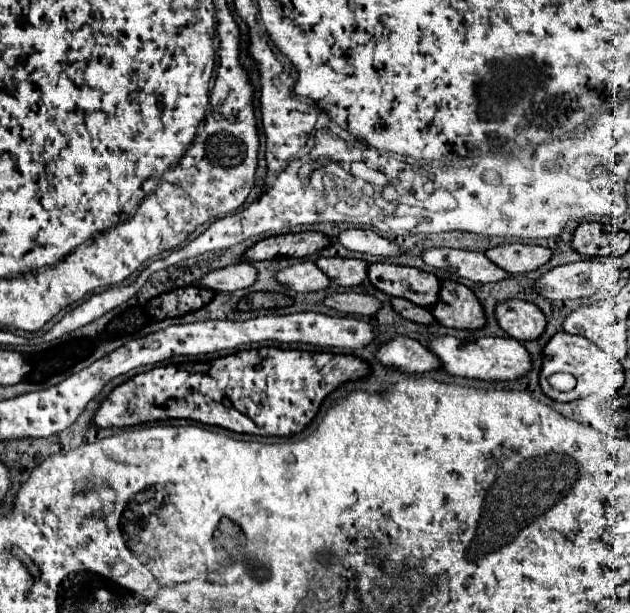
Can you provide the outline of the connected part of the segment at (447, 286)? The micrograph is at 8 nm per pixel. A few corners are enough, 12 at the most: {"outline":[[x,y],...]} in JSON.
{"outline":[[443,281],[431,311],[445,327],[475,331],[485,311],[475,293]]}

